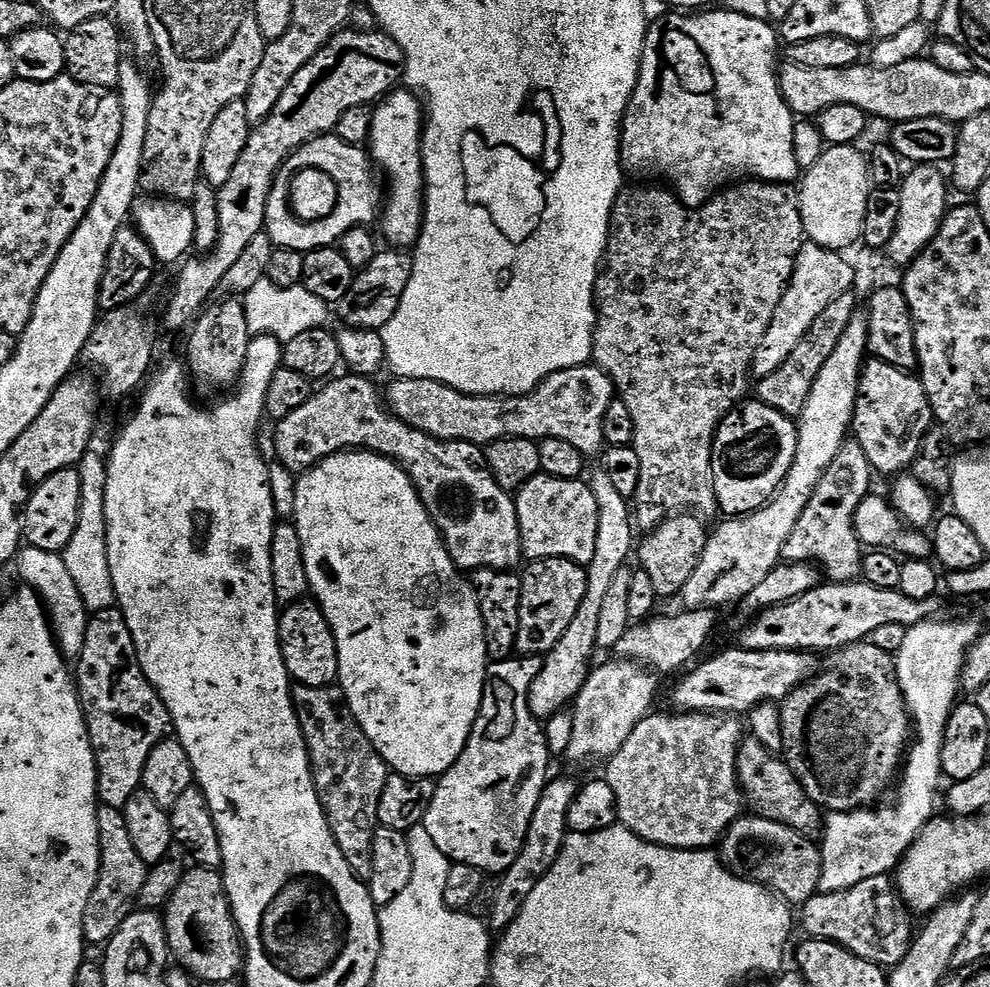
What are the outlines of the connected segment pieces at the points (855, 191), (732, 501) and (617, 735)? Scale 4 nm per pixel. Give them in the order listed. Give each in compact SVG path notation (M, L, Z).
M829 145L818 161L805 171L800 192L796 194L803 235L811 243L832 251L845 251L844 248L861 237L861 226L864 224L865 210L870 195L870 181L867 161L863 153L860 154L857 150L855 145Z
M755 398L749 400L749 404L737 403L717 425L712 438L710 483L719 511L728 518L744 516L747 512L757 512L759 508L763 508L784 484L784 478L796 453L796 424L778 410L761 404L759 400Z
M612 658L612 661L593 667L589 673L582 690L576 695L570 708L572 716L572 737L565 757L574 762L584 762L586 760L601 760L601 762L611 759L622 743L634 730L634 726L641 721L641 718L649 715L654 702L655 684L650 680L651 675L635 661Z

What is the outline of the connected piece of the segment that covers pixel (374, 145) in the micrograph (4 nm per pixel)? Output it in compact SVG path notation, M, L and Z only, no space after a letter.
M389 91L371 109L372 121L368 124L368 144L366 143L371 163L388 175L388 192L386 188L386 199L378 216L378 225L380 224L381 234L396 250L408 250L415 245L424 215L424 163L420 157L422 106L411 91L403 91Z

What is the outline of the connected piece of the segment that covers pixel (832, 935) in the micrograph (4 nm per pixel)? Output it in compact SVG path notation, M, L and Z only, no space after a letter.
M887 875L867 878L850 889L837 892L817 891L805 904L799 905L798 924L804 927L804 936L814 940L829 940L846 950L850 950L858 958L871 964L894 966L902 960L910 950L914 939L914 924L907 920L905 909L898 906L898 892L893 881Z

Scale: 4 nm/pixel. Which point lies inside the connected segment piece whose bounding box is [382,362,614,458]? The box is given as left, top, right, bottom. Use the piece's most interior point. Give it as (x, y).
(570, 404)

